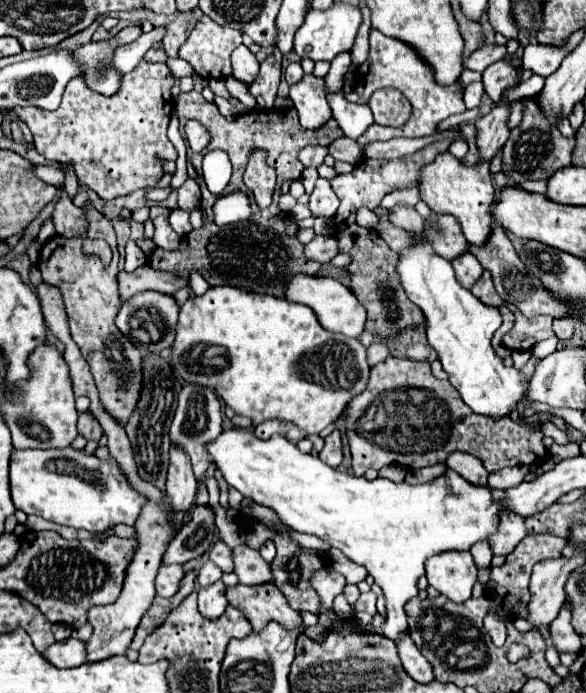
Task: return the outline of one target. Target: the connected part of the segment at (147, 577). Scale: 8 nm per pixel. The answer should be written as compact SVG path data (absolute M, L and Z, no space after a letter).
M164 497L160 503L156 501L148 501L140 513L140 521L134 525L136 527L136 539L138 539L138 549L134 553L134 559L128 565L126 571L126 579L124 579L124 589L118 597L118 601L114 605L106 605L106 607L92 607L88 611L88 623L92 625L92 637L86 641L86 661L88 663L96 663L96 661L104 661L110 659L114 655L124 655L134 631L142 619L142 615L150 609L152 599L156 595L154 589L154 577L156 571L162 563L162 555L168 549L170 541L176 535L176 529L170 525L170 515L176 513L176 509L172 507L170 499Z

